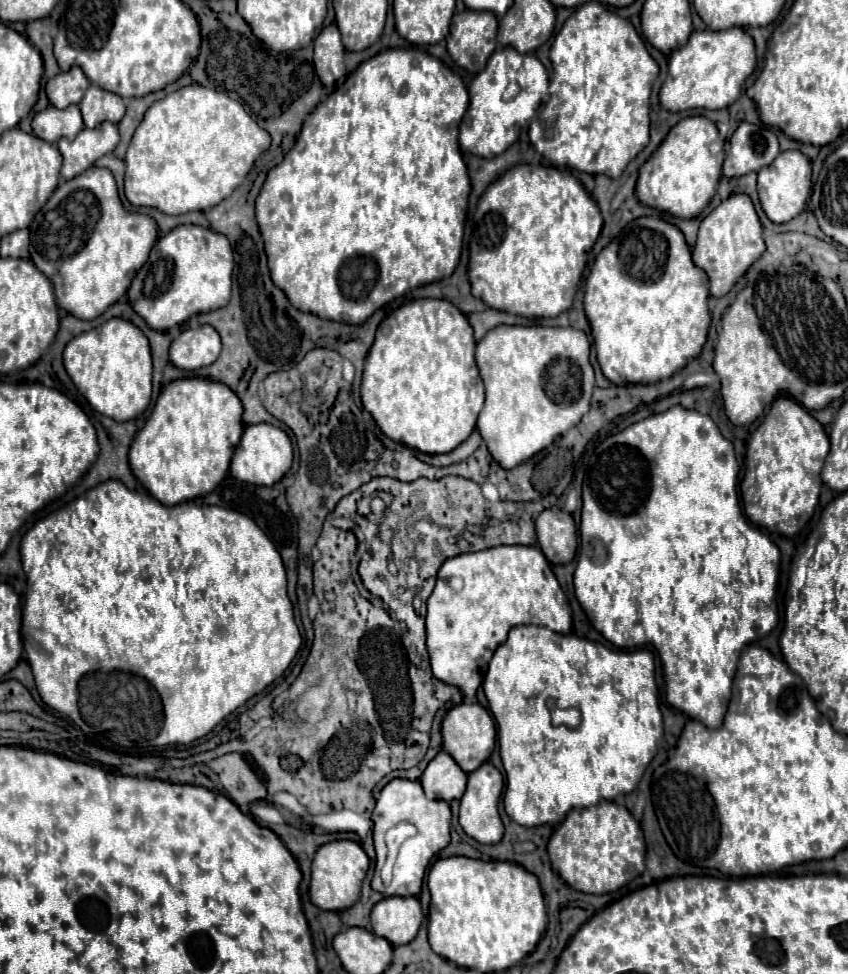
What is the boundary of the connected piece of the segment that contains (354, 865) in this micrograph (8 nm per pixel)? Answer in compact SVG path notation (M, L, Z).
M331 841L317 849L311 863L311 885L309 897L311 903L325 911L345 911L357 903L361 893L361 883L369 869L369 857L355 841Z

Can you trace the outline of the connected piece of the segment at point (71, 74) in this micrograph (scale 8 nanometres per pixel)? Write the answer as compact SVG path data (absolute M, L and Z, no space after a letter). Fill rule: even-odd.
M71 67L69 71L57 73L53 79L49 79L45 85L45 93L53 107L65 109L73 103L79 103L87 87L89 87L89 81L85 73L79 67Z

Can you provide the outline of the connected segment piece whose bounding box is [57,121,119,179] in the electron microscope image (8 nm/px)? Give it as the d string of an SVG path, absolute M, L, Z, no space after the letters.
M105 121L95 129L83 129L75 139L59 139L57 149L63 155L61 177L71 179L89 169L99 157L111 153L119 143L119 131L115 123Z

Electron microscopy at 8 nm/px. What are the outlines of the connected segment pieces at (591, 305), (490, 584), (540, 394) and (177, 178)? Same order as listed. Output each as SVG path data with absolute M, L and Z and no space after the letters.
M639 217L639 219L631 221L607 247L603 247L603 251L595 259L595 265L591 267L591 275L585 281L585 299L583 299L585 315L591 325L595 353L597 353L597 361L599 361L603 375L615 385L647 385L647 383L657 383L661 379L667 379L675 371L683 369L691 359L695 359L701 353L701 349L707 341L707 329L709 329L709 321L711 321L711 315L707 309L707 299L709 299L707 275L701 269L695 269L695 265L691 261L691 249L685 243L683 233L675 225L671 225L663 219L655 219L655 217Z
M501 545L447 559L439 569L437 585L427 599L427 651L433 675L447 685L455 685L465 697L475 697L477 689L483 685L487 665L495 649L507 641L509 629L531 623L547 627L555 633L571 633L571 607L539 547Z
M499 325L491 329L483 341L477 343L475 361L485 383L485 407L477 419L491 457L503 467L513 469L525 463L535 453L549 447L561 433L575 427L589 411L591 393L595 387L593 367L589 363L591 343L587 335L573 327L509 327Z
M193 83L155 101L143 115L125 155L125 197L135 207L153 207L167 215L207 211L243 183L253 163L269 147L269 143L271 135L249 117L239 101Z

